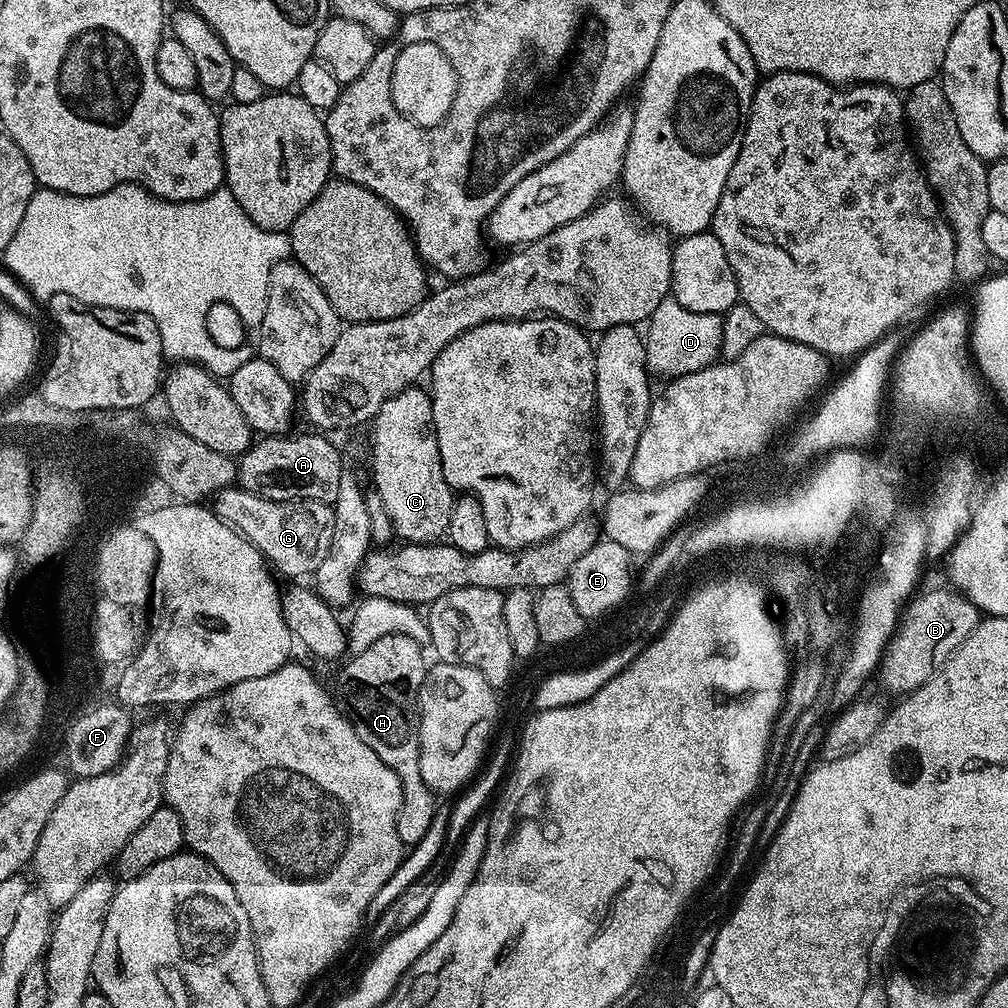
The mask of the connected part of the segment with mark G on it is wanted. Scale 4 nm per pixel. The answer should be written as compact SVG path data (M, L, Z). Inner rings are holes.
M229 486L211 497L210 507L217 518L242 533L281 577L315 573L330 550L330 538L334 538L331 507L317 500L271 500L257 492Z

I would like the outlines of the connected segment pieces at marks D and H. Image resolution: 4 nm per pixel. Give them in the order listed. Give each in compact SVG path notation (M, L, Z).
M671 296L663 299L655 308L654 314L649 316L646 324L648 332L646 331L644 336L645 362L649 375L658 376L662 378L661 380L676 379L686 374L696 373L698 370L715 363L721 355L723 324L723 315L721 313L702 314L701 312L686 310Z
M390 634L388 637L378 639L366 650L355 653L351 657L352 661L341 670L336 676L336 692L334 688L334 699L336 706L343 716L347 716L358 738L398 774L402 782L402 806L398 814L398 838L405 846L413 846L422 841L429 830L434 819L437 797L426 786L422 780L422 770L420 769L420 714L418 711L418 701L420 699L420 687L424 681L426 663L424 664L425 649L420 647L413 638L408 638L402 634Z

